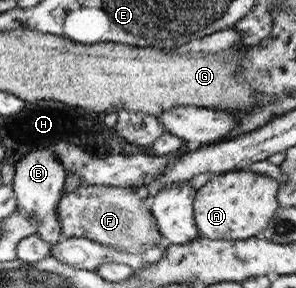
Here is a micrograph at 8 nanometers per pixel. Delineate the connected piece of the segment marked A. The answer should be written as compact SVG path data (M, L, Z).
M247 168L213 174L200 189L195 190L192 209L193 220L198 233L211 240L245 240L259 237L260 232L266 227L268 220L279 206L277 202L278 188L279 183L274 178L250 172Z

